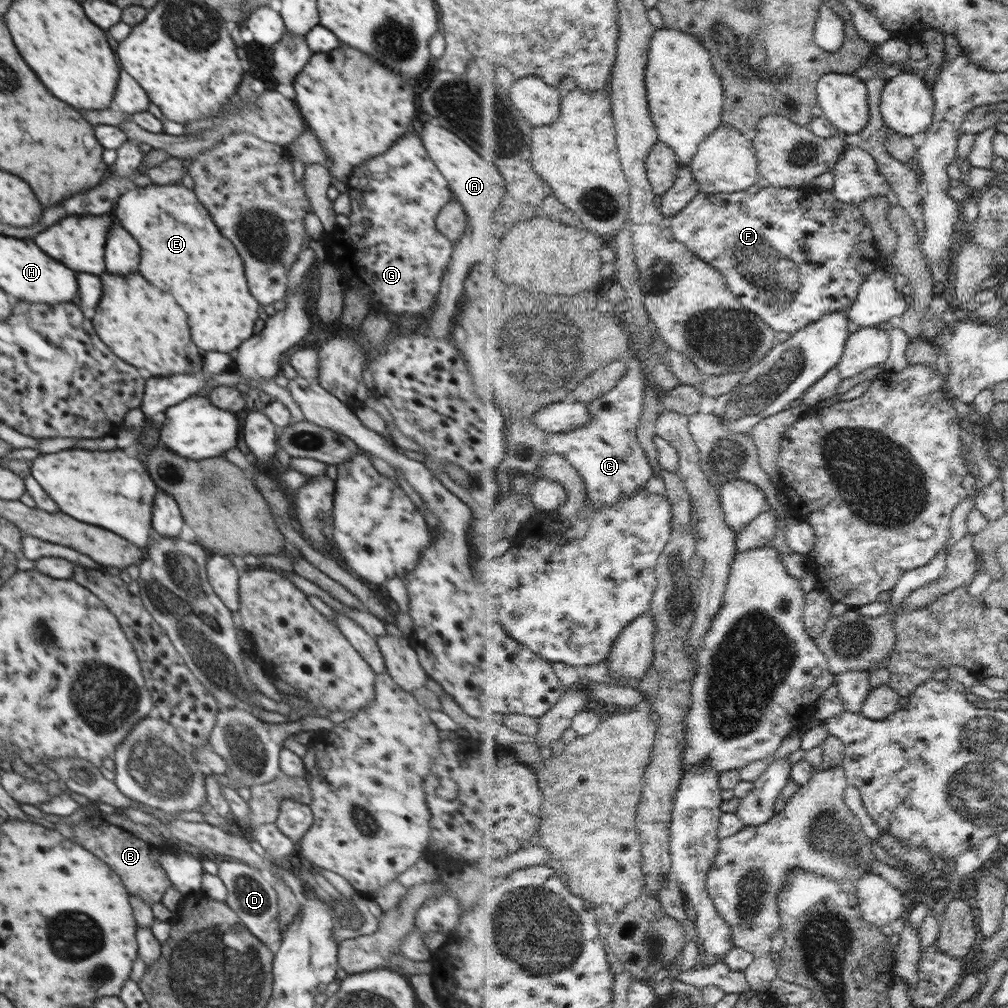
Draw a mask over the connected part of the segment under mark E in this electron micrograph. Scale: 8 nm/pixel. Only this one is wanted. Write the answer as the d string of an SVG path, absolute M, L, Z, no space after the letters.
M182 182L169 185L146 185L138 190L130 190L120 196L116 202L116 218L118 222L138 240L142 248L140 274L162 292L168 292L176 298L176 302L188 314L188 324L192 328L192 340L202 350L214 352L232 352L244 340L248 340L254 332L254 322L258 320L260 304L250 294L244 278L244 264L228 238L224 238L214 226L208 210L198 202L193 189Z

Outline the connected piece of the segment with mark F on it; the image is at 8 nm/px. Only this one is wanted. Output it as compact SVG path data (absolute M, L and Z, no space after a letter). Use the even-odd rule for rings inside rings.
M771 184L763 188L762 186L754 185L748 190L734 193L700 192L690 206L687 206L682 213L670 217L669 222L680 242L686 243L686 246L700 258L705 259L712 266L718 267L718 270L725 274L725 277L729 279L729 285L732 290L742 299L743 304L748 309L761 314L762 318L765 318L766 322L769 322L769 325L774 327L774 330L788 332L791 335L805 329L809 324L822 320L827 314L832 314L839 310L849 312L858 302L862 285L882 266L880 260L881 251L879 250L875 230L870 226L868 218L864 216L861 205L844 202L841 198L838 198L834 188L822 191L812 184L798 188L784 188Z

